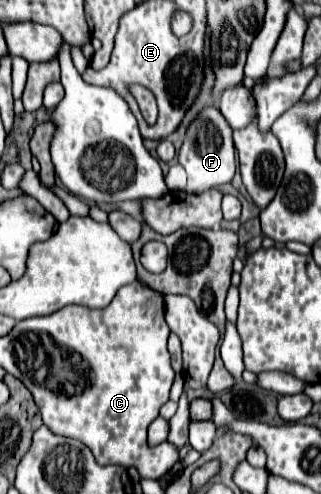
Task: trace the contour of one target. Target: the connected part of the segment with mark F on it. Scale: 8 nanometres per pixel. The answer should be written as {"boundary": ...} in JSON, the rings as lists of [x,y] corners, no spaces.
{"boundary":[[[206,106],[186,128],[184,142],[178,150],[178,162],[184,166],[188,174],[186,192],[198,194],[210,188],[218,188],[222,184],[232,182],[236,172],[236,148],[232,142],[232,126],[220,114],[218,108]]]}

